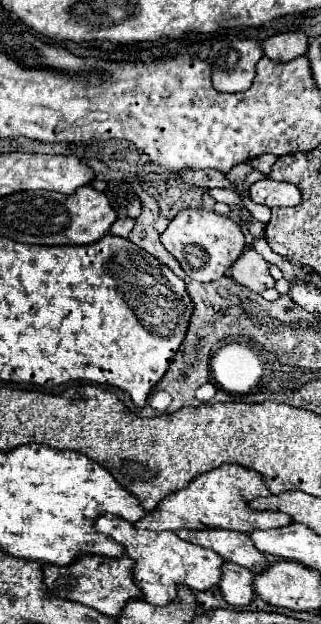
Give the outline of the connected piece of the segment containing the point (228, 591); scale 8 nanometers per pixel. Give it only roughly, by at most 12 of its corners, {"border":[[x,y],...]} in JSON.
{"border":[[238,564],[222,566],[220,590],[228,604],[254,600],[254,574]]}

